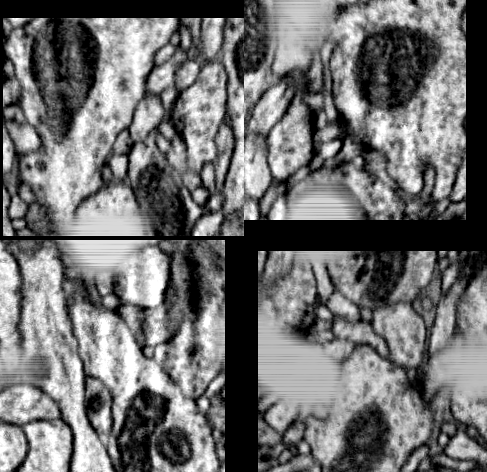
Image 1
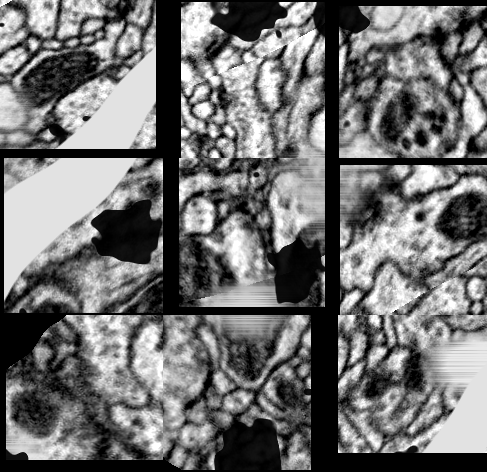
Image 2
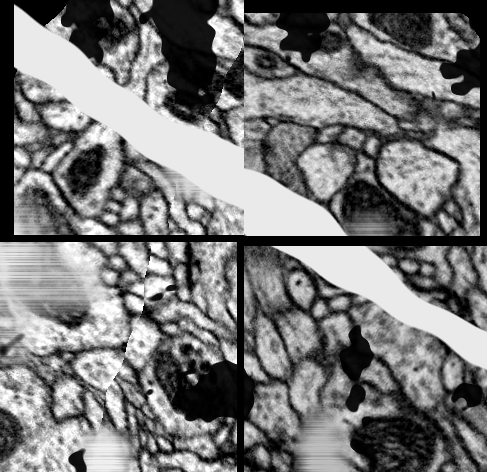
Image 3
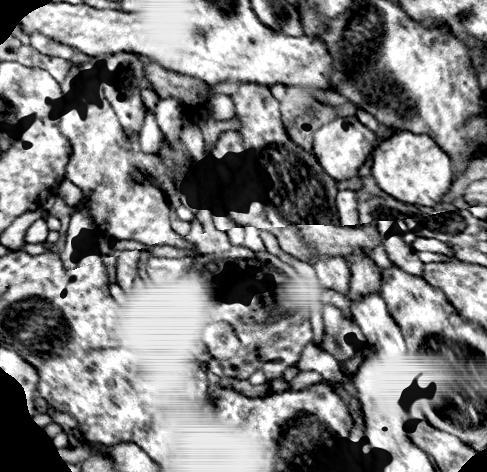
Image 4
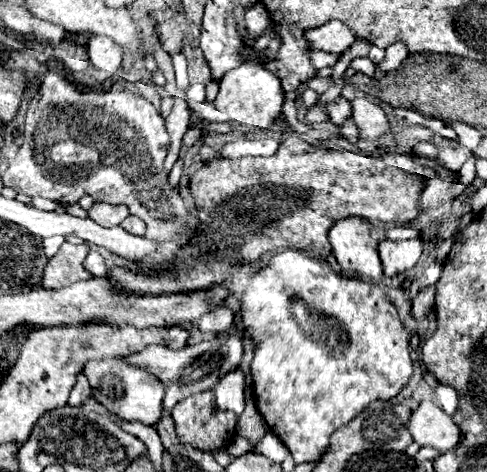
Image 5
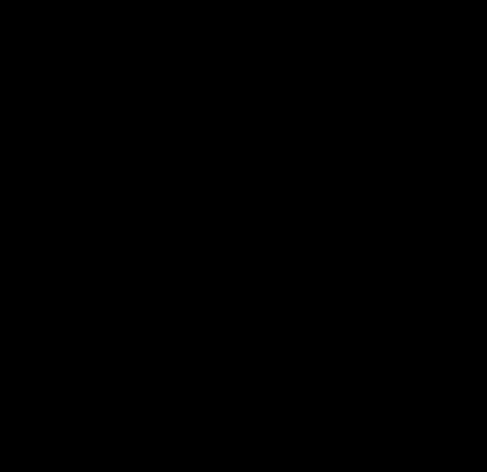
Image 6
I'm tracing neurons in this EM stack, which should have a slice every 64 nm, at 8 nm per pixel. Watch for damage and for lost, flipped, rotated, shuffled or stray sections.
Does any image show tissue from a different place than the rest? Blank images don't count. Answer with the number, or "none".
5

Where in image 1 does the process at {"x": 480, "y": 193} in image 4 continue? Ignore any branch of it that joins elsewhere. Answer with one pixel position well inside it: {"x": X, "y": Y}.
{"x": 25, "y": 138}

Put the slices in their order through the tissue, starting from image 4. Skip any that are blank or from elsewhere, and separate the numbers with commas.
4, 1, 3, 2

